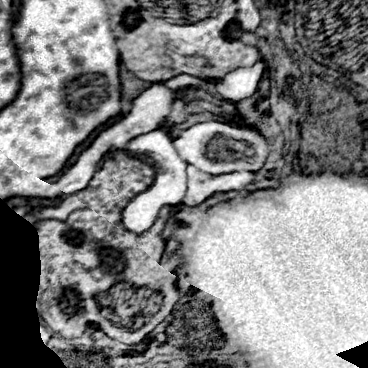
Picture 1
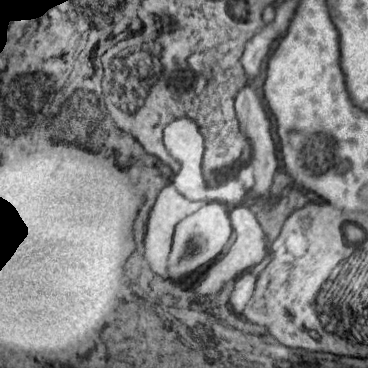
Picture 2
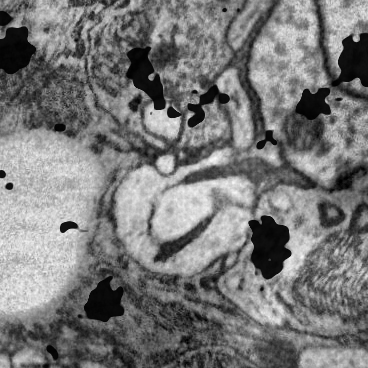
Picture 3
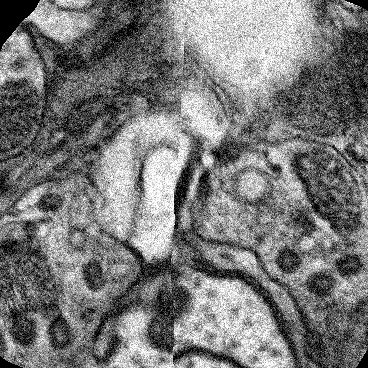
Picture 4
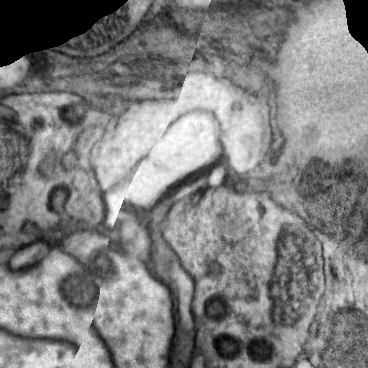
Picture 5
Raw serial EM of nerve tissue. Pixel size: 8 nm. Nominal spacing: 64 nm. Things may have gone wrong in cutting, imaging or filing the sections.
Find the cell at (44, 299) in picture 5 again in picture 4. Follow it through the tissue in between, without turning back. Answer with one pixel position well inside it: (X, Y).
(154, 350)

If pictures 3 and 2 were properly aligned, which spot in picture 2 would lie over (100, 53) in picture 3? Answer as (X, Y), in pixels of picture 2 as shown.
(118, 78)

